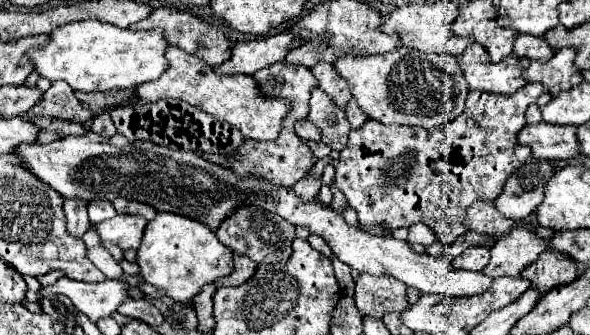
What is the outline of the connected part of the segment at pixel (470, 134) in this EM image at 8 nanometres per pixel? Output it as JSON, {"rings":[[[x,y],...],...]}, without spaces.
{"rings":[[[526,84],[514,96],[490,96],[488,92],[474,92],[466,98],[464,112],[442,124],[442,128],[418,128],[418,126],[386,126],[376,120],[368,120],[362,128],[352,130],[346,148],[340,152],[336,164],[336,186],[346,194],[348,204],[360,214],[362,228],[410,228],[416,222],[430,226],[436,238],[450,246],[458,236],[468,232],[464,228],[464,212],[476,200],[494,200],[506,178],[518,170],[530,156],[528,146],[516,142],[516,134],[524,128],[524,112],[530,102],[536,102],[543,93],[549,93],[542,84]]]}

